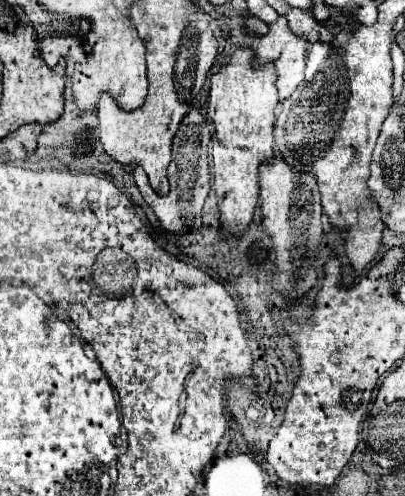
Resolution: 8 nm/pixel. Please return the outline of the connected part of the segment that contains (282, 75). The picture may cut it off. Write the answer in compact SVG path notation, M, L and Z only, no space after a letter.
M278 17L278 21L270 25L268 35L260 37L254 43L254 65L262 67L266 63L274 63L276 67L280 103L286 101L292 91L304 81L306 49L308 41L304 41L304 37L296 37L288 29L284 17Z

